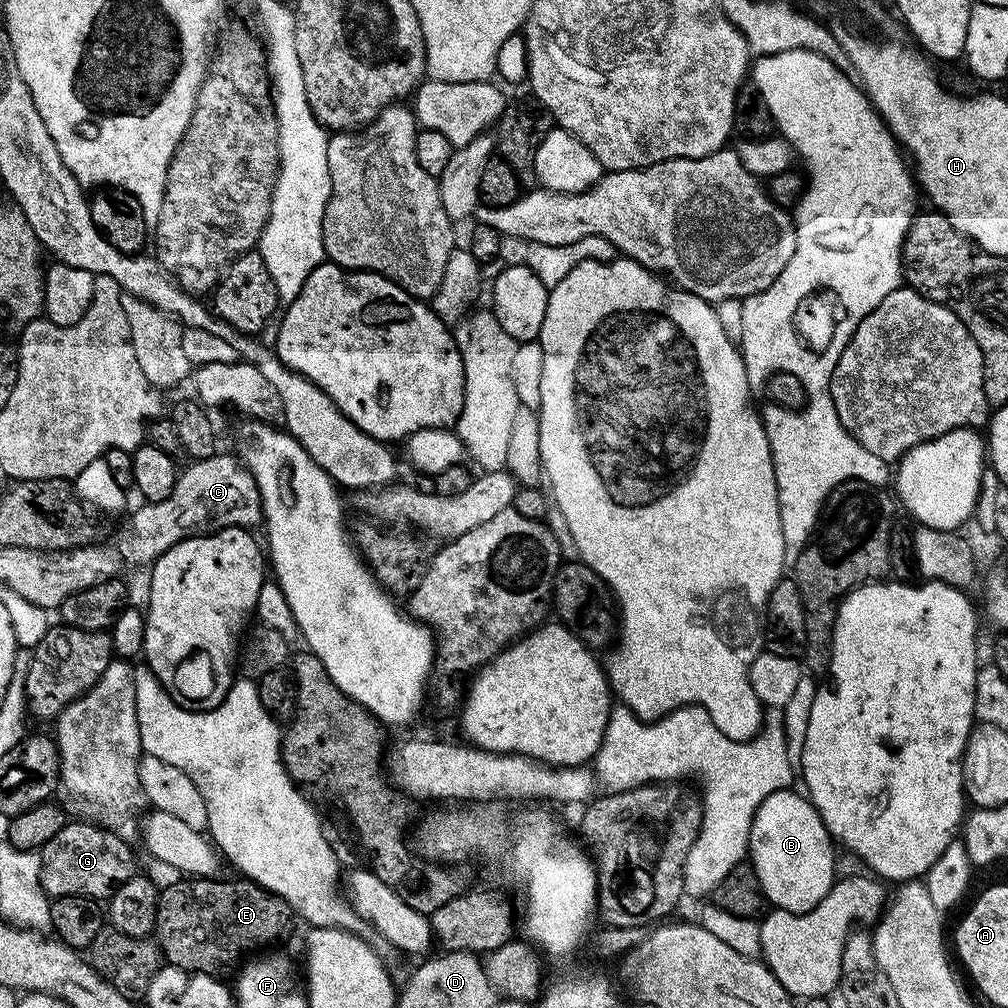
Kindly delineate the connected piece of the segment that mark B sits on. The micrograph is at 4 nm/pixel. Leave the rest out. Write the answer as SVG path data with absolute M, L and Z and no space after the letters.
M791 787L778 790L770 794L758 806L754 814L754 822L750 826L750 836L748 838L747 859L752 865L752 869L758 874L758 882L764 891L769 905L773 909L781 908L787 912L809 912L826 898L826 894L831 890L834 881L837 879L836 873L836 852L832 835L826 830L818 810L812 805L812 801L807 795L792 792Z

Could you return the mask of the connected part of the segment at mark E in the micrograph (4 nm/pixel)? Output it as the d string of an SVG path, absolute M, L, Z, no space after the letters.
M176 879L180 880L159 889L154 929L161 957L171 967L183 968L189 974L201 972L224 978L227 972L235 973L249 954L272 946L267 944L282 939L292 928L294 913L291 906L253 880Z

